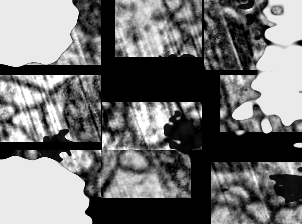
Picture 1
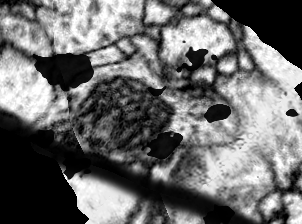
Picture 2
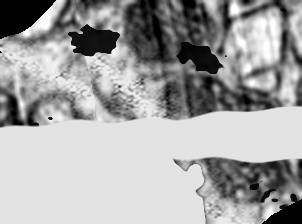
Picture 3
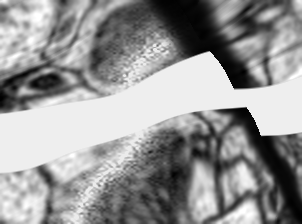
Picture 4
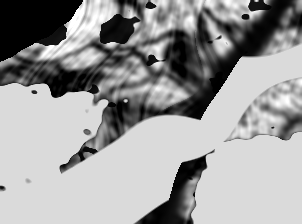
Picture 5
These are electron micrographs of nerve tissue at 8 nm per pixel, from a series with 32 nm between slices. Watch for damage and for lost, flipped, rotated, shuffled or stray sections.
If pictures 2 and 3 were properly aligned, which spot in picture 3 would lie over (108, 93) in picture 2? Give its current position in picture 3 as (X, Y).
(190, 14)

